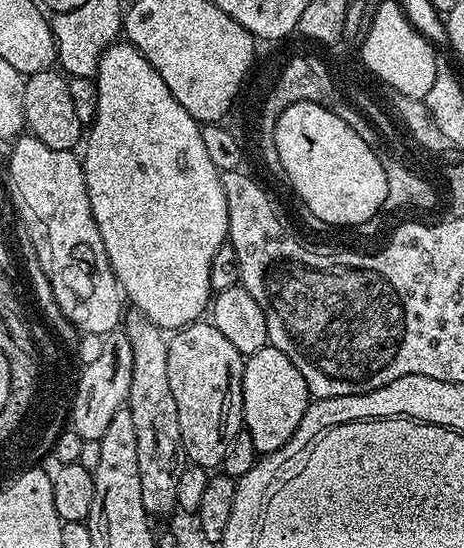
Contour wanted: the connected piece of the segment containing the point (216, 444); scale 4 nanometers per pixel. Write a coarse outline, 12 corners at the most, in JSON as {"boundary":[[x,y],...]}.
{"boundary":[[199,321],[169,336],[187,460],[221,468],[243,430],[244,357]]}

